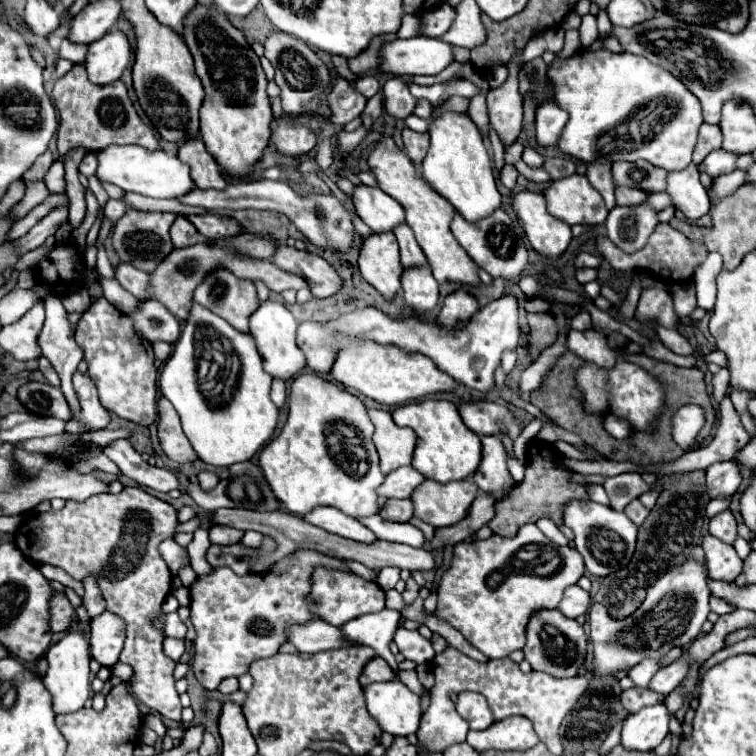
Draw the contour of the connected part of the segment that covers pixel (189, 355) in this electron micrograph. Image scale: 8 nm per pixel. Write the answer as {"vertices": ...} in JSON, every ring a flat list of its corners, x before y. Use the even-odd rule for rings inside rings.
{"vertices":[[194,303,182,337,178,339,172,357,162,367,160,393,178,411,182,429,200,461,214,467,230,467,252,459,252,455,270,441,278,421,278,407,270,399,270,385,272,377,262,369,262,357,258,355,254,339],[196,341,220,341,228,359,228,389,222,389,222,399,218,403,212,401,212,405,200,391]]}

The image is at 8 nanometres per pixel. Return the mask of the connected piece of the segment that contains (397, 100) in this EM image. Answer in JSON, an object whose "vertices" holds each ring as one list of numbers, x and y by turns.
{"vertices":[[392,77,384,85,384,109,396,119,406,119,412,113,416,99,408,91,408,83,402,77]]}

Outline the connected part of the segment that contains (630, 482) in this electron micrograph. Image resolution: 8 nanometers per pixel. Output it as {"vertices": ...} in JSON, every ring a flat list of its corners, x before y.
{"vertices":[[622,473,616,477,608,477,604,483,604,489,610,497,610,507,614,511,624,511,624,507,638,499,642,493,646,493,652,485,644,483,640,473]]}

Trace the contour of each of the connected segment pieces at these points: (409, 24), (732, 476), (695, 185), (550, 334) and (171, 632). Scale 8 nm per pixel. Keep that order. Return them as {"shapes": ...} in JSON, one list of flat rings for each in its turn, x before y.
{"shapes":[[[406,15,400,31,396,33,396,37,402,37,402,39,406,39,406,37,416,37,416,35,418,35,418,29,420,29,420,17,418,17,418,15,416,15,416,17,414,17,414,15]],[[726,461,726,463,712,463,706,469,706,485,710,497,716,495,732,495,742,483,740,463,738,461]],[[692,163,684,171,668,173,666,193,672,197,672,205,684,213,688,221,696,221,710,209,710,199,700,183,698,167]],[[530,313,528,327,530,327,528,353,532,355,532,363,534,363,540,357,540,353,556,341,558,327,550,313]],[[178,613,164,615,164,635,166,637,178,637,178,639,186,637,186,625,180,621]]]}

